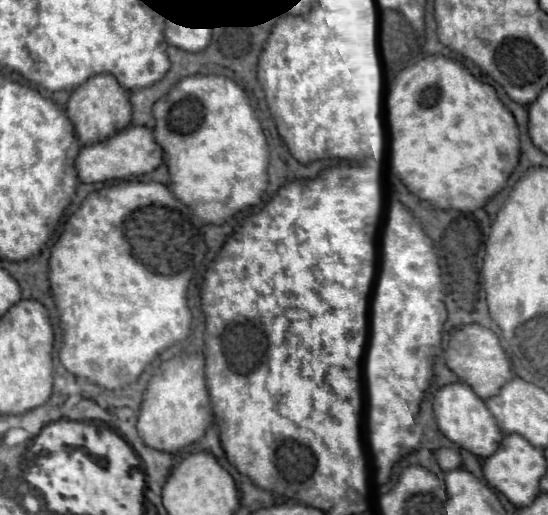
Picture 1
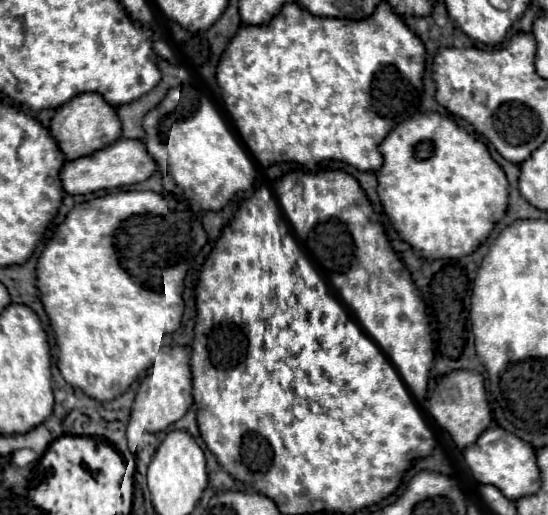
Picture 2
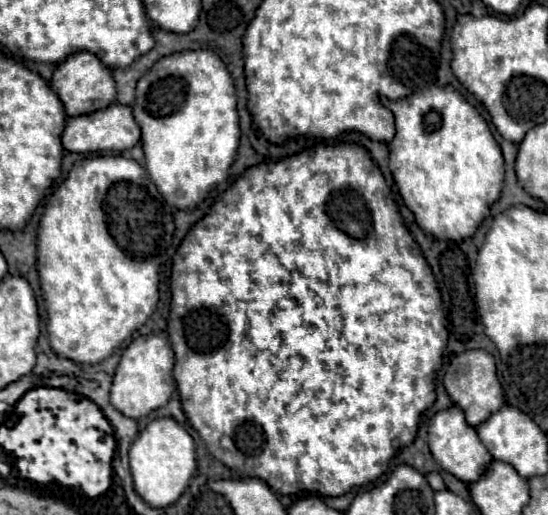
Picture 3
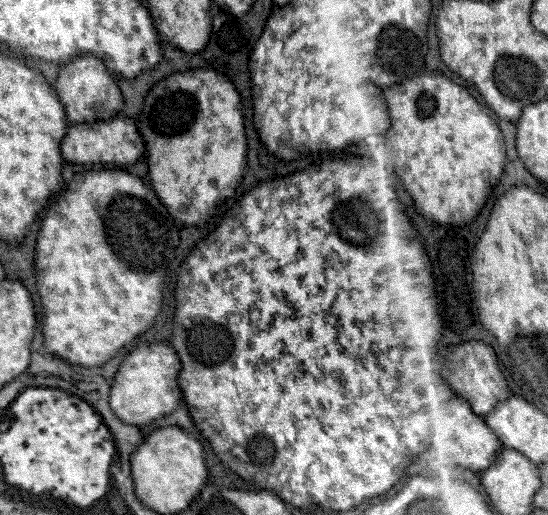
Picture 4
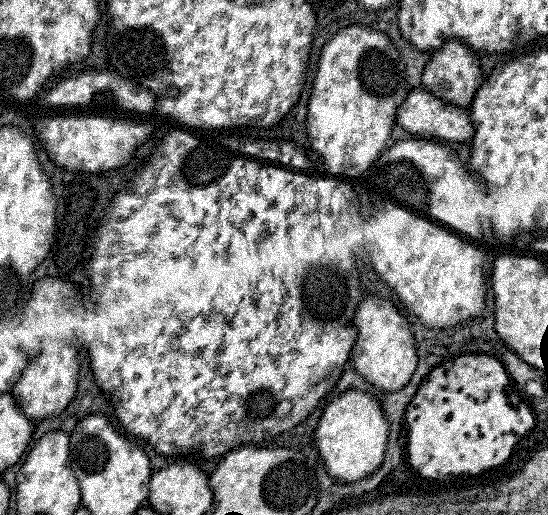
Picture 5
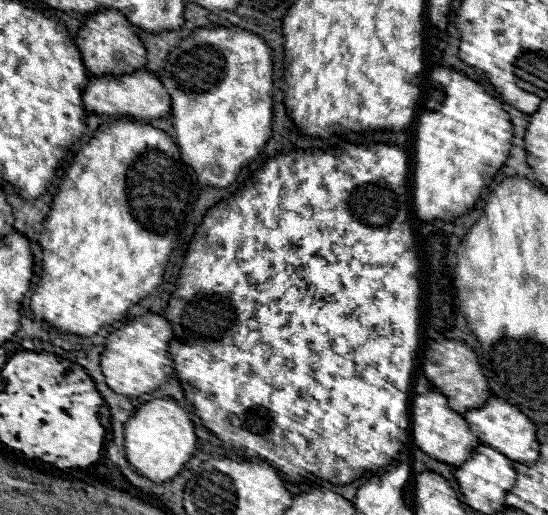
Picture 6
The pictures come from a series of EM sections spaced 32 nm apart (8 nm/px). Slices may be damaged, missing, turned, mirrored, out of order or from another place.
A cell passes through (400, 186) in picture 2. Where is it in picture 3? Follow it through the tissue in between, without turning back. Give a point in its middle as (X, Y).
(447, 170)

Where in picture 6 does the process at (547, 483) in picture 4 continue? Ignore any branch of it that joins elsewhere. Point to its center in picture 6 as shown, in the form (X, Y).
(544, 489)

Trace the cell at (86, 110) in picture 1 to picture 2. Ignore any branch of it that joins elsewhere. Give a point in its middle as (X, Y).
(84, 124)

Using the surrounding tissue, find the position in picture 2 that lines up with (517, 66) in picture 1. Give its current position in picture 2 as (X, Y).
(512, 127)

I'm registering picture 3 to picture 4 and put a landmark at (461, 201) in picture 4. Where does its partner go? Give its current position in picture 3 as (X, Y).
(459, 221)

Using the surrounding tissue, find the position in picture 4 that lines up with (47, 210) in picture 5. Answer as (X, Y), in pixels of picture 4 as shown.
(479, 271)

